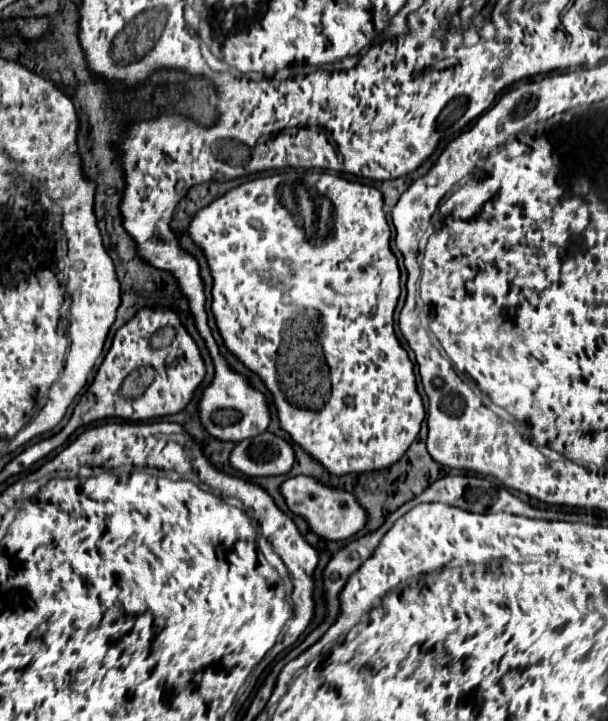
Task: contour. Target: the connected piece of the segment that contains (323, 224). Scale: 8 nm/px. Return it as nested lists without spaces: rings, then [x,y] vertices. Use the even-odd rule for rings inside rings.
[[[291,168],[285,172],[243,182],[237,188],[215,198],[209,206],[197,210],[189,222],[189,236],[195,242],[195,246],[203,250],[213,276],[211,310],[219,334],[225,342],[225,348],[231,354],[235,354],[245,368],[257,374],[265,384],[265,388],[273,394],[279,428],[283,428],[295,444],[299,444],[313,460],[317,460],[333,476],[365,474],[393,466],[407,452],[411,442],[417,438],[421,422],[425,418],[425,408],[415,386],[413,364],[393,332],[393,310],[397,306],[401,292],[399,288],[401,274],[399,274],[397,258],[389,248],[391,230],[385,220],[381,192],[372,185],[347,182],[345,178],[334,172],[313,170],[305,172],[301,168]]]

